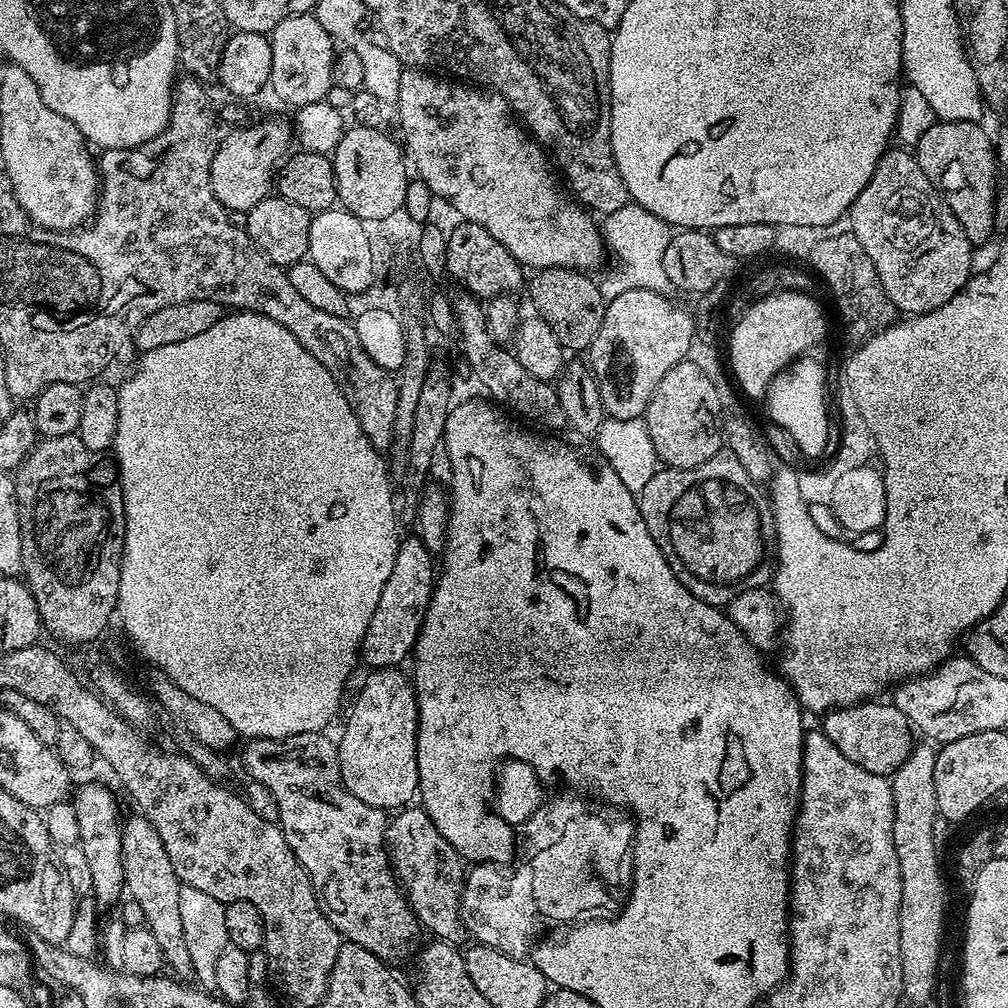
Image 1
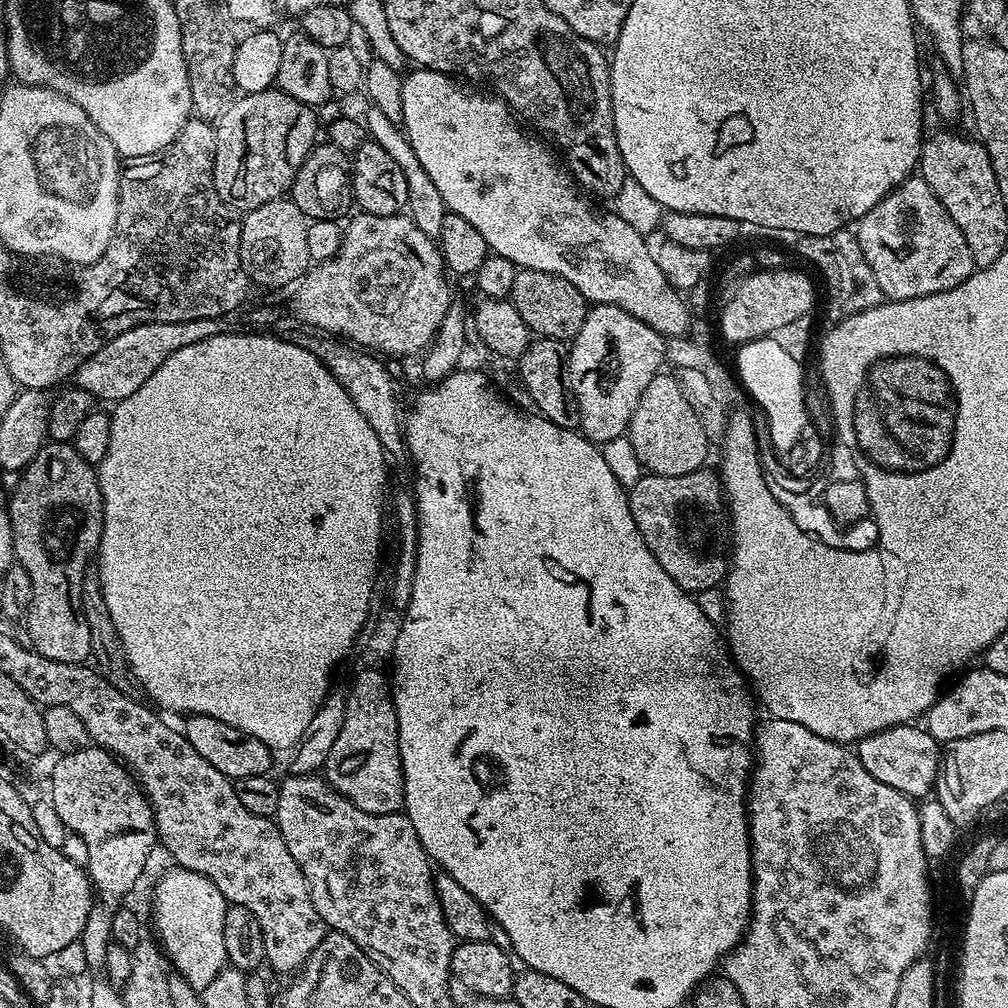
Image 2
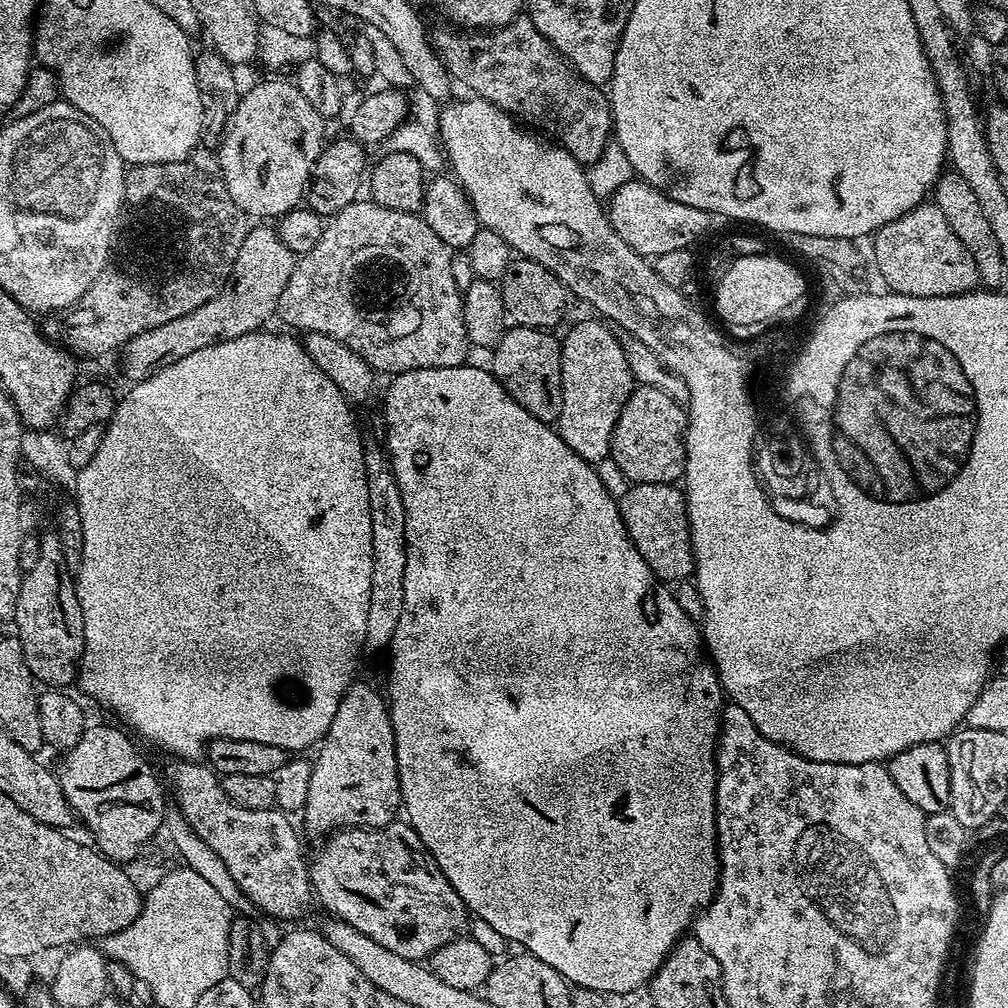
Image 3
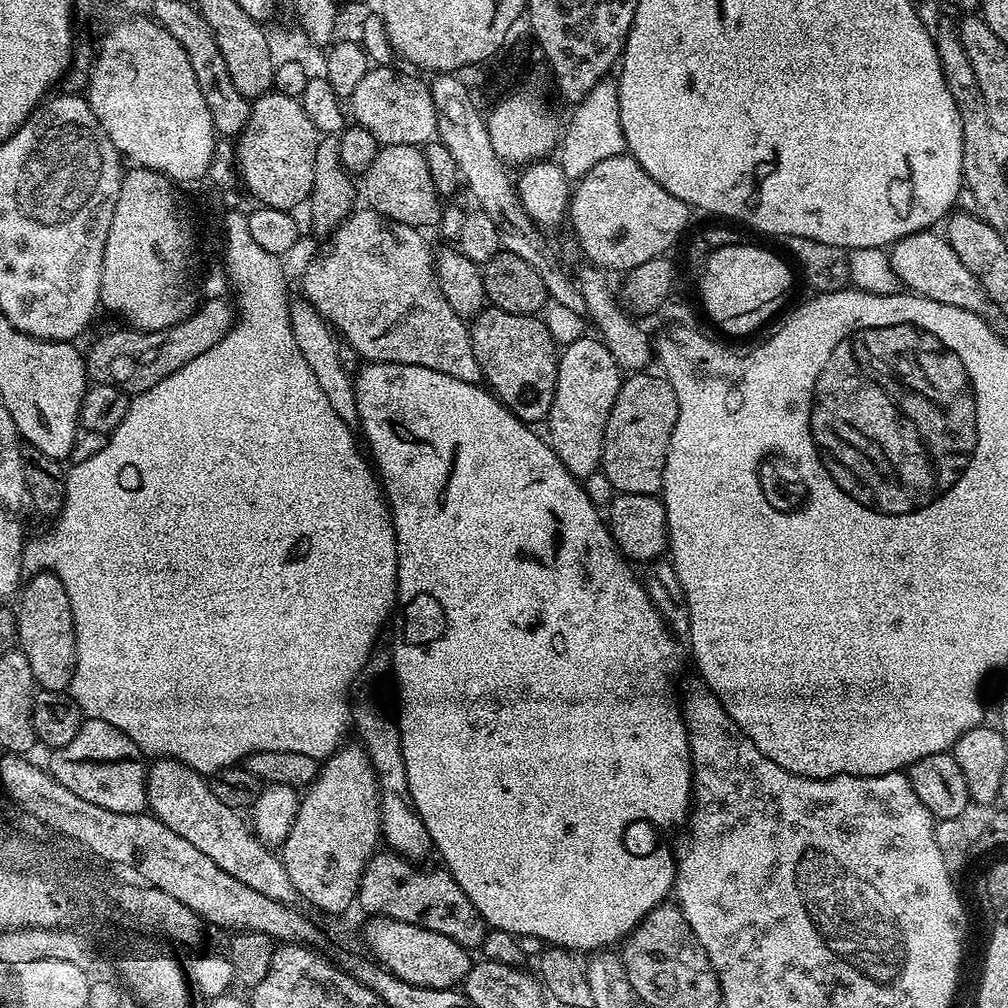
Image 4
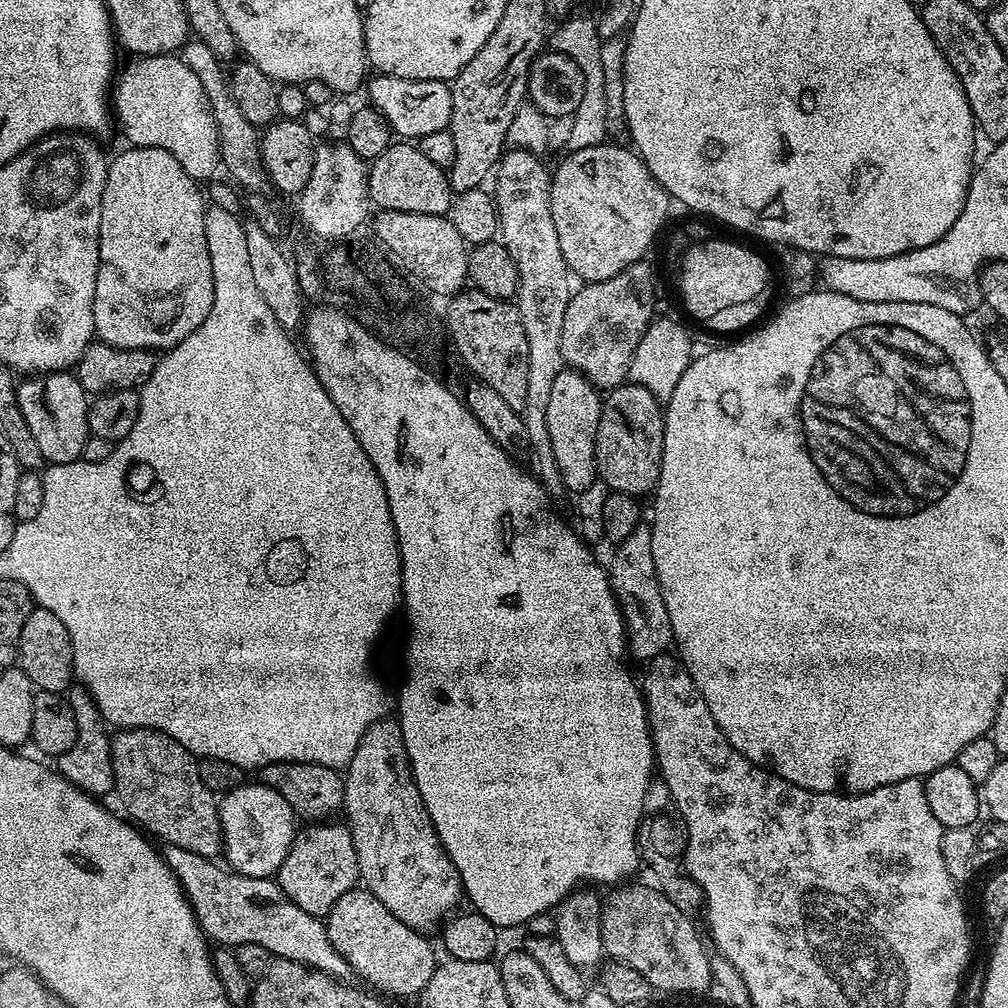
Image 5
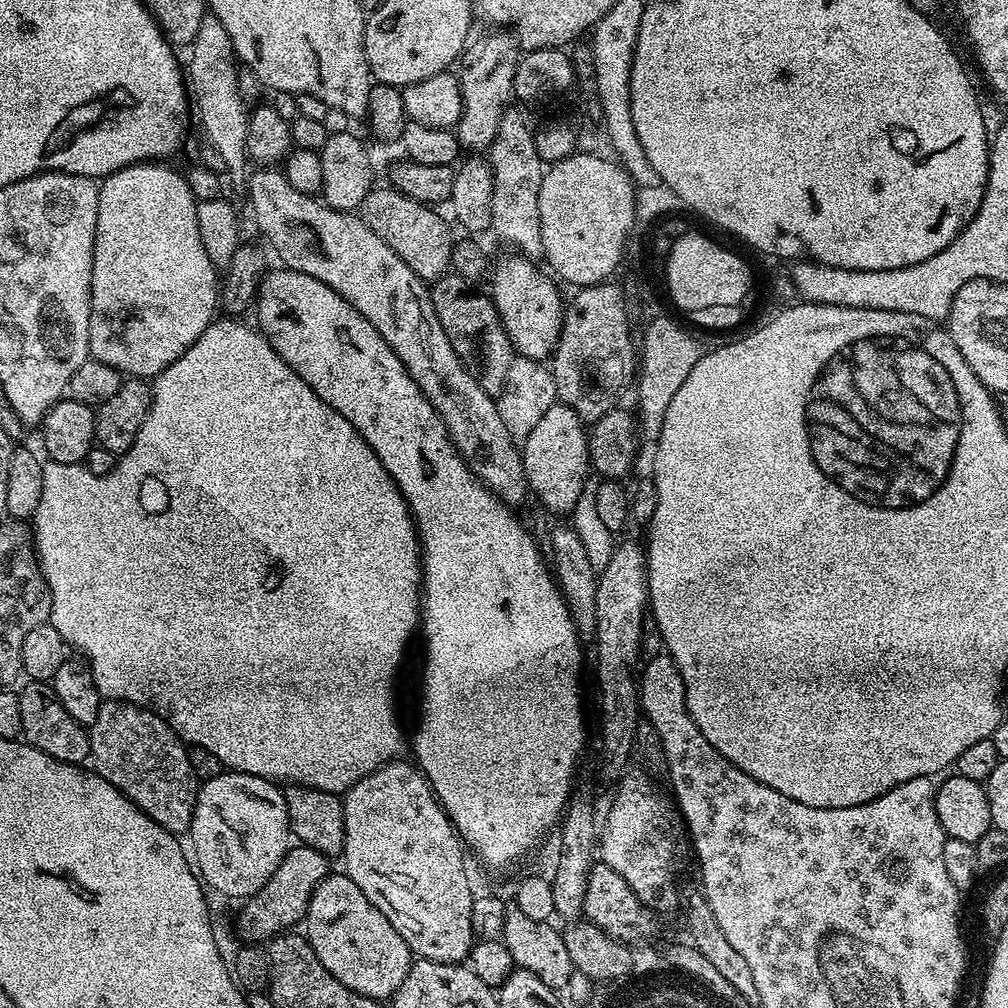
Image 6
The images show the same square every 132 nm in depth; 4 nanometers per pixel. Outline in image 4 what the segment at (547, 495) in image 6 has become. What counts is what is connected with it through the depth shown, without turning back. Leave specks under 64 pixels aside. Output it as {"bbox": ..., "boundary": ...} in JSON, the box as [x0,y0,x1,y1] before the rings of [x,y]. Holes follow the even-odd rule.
{"bbox":[546,336,622,478],"boundary":[[[588,336],[574,341],[565,352],[563,349],[558,359],[558,378],[554,402],[548,411],[546,436],[569,474],[583,478],[600,468],[606,422],[610,418],[614,398],[618,398],[622,370],[614,362],[604,341],[599,338],[591,340]]]}

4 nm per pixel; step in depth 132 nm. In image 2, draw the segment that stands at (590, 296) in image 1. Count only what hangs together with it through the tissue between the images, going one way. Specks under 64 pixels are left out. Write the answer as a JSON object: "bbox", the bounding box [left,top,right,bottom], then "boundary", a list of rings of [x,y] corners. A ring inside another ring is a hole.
{"bbox":[510,268,590,342],"boundary":[[[522,268],[517,271],[510,297],[512,305],[522,314],[522,322],[526,322],[529,333],[540,338],[570,342],[582,330],[582,322],[586,322],[586,314],[590,302],[566,278],[546,274],[542,270]]]}

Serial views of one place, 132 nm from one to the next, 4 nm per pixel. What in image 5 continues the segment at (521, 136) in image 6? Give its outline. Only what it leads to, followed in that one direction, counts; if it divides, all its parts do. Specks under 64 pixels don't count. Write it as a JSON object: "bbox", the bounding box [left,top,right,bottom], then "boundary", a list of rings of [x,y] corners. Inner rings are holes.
{"bbox":[494,149,572,485],"boundary":[[[511,149],[507,151],[497,165],[494,180],[494,199],[497,209],[498,234],[504,248],[514,259],[519,274],[517,293],[514,303],[519,311],[522,326],[525,327],[527,340],[527,394],[526,406],[523,410],[524,432],[527,434],[528,448],[532,455],[529,456],[529,471],[536,477],[540,484],[544,485],[544,472],[552,472],[552,468],[558,468],[554,459],[553,446],[550,443],[549,431],[546,427],[546,409],[550,402],[551,387],[554,378],[563,371],[564,363],[560,354],[561,330],[565,318],[566,306],[572,293],[570,286],[570,273],[562,257],[562,248],[558,241],[558,232],[554,228],[553,216],[550,214],[549,186],[551,173],[545,169],[539,161],[540,158],[528,150]]]}

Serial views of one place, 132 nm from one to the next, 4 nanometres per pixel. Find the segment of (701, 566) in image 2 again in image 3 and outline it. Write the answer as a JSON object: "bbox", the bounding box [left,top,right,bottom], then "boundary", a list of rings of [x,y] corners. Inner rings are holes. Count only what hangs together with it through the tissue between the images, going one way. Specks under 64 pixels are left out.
{"bbox":[618,484,696,582],"boundary":[[[632,484],[618,497],[622,522],[646,566],[661,582],[684,582],[696,571],[688,525],[688,504],[676,484]]]}

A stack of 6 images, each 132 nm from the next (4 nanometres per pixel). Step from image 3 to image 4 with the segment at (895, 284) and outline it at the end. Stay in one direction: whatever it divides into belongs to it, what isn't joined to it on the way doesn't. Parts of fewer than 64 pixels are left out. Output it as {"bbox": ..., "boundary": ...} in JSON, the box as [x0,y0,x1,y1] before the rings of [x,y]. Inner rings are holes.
{"bbox":[891,230,1005,326],"boundary":[[[936,230],[915,232],[903,236],[899,242],[891,245],[892,269],[901,285],[909,293],[925,296],[934,302],[946,302],[946,306],[958,306],[984,317],[989,324],[1000,326],[1004,320],[1005,309],[992,301],[986,294],[982,282],[966,268],[966,262],[950,246],[947,235],[936,233]]]}

